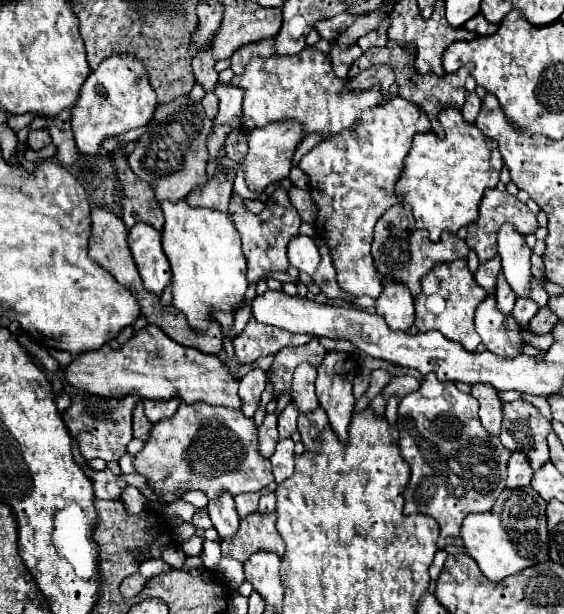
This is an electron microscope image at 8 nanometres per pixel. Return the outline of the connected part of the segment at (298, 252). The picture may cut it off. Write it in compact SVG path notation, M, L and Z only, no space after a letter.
M298 234L290 240L290 264L308 276L314 276L320 264L320 252L310 236Z

